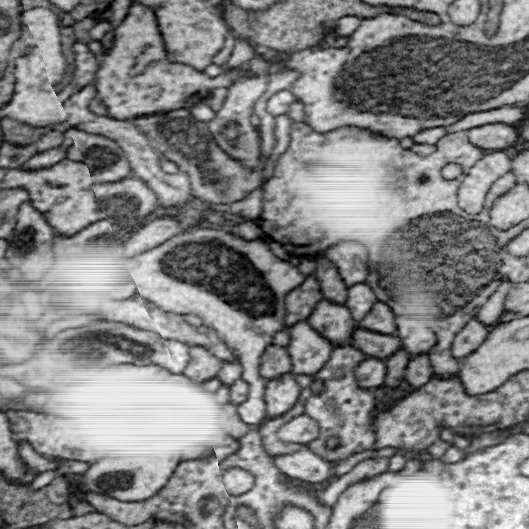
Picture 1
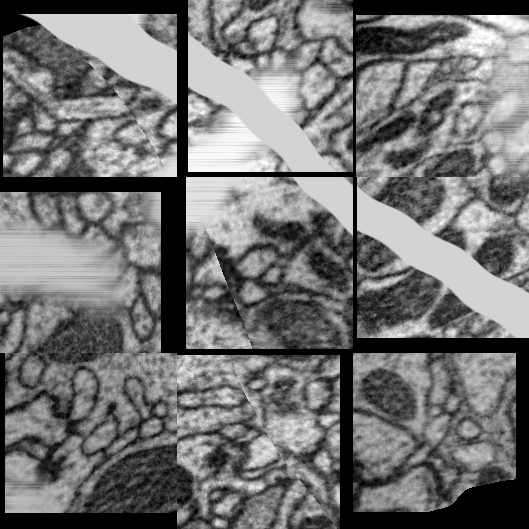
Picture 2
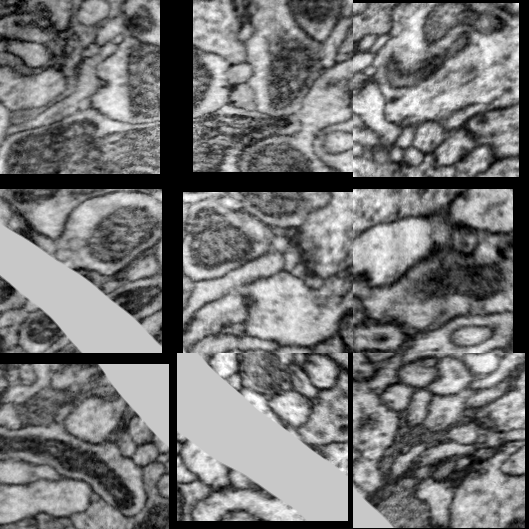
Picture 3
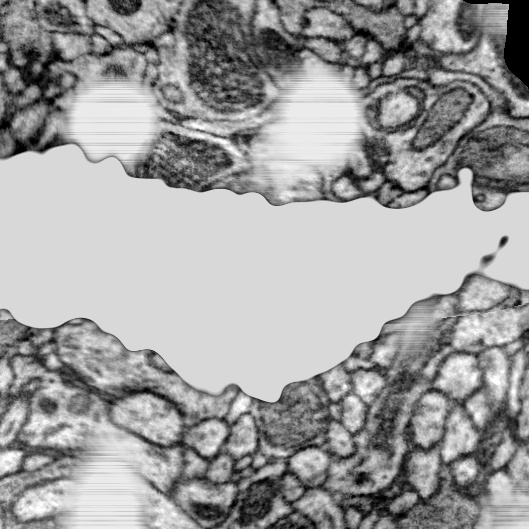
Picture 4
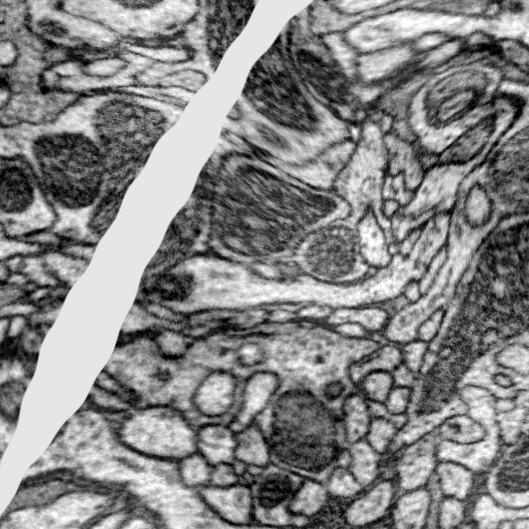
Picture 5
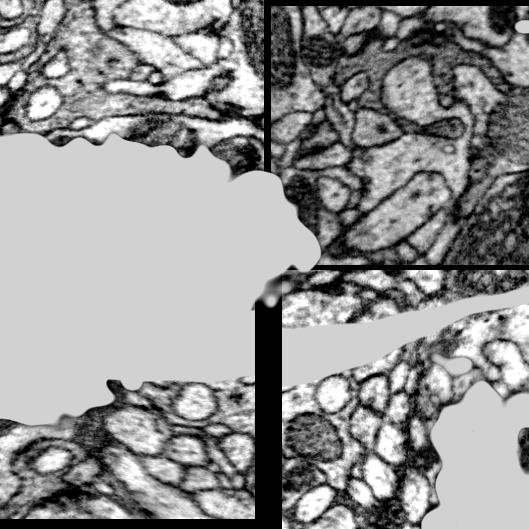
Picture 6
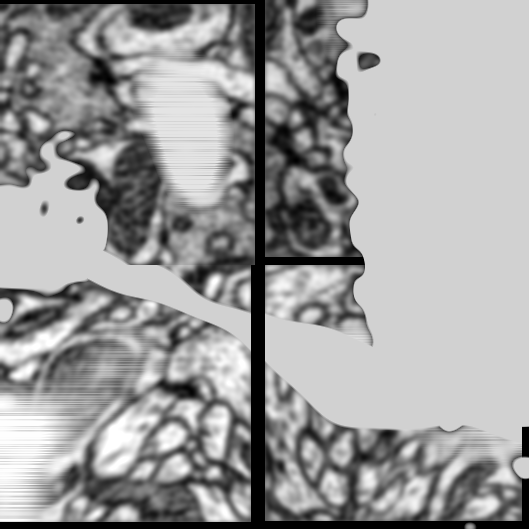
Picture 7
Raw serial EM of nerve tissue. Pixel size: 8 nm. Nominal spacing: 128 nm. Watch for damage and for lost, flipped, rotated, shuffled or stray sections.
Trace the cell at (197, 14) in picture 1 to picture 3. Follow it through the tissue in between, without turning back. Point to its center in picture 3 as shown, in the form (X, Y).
(212, 26)

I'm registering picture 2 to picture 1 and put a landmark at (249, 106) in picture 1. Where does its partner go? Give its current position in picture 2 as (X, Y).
(267, 398)

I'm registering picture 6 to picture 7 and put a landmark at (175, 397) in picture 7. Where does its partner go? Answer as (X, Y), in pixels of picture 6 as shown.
(190, 433)

